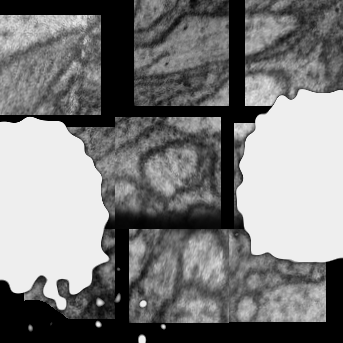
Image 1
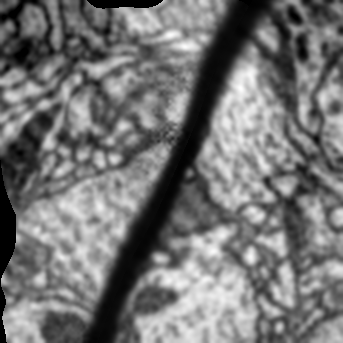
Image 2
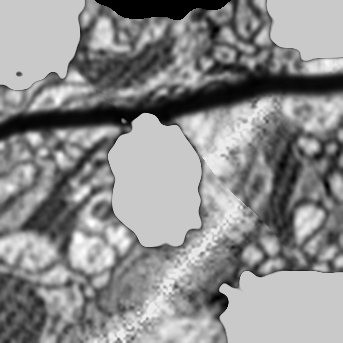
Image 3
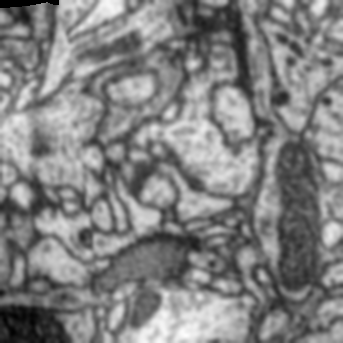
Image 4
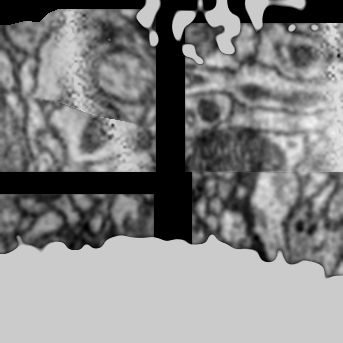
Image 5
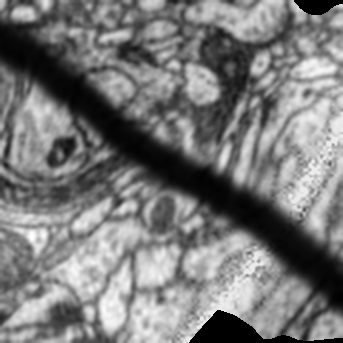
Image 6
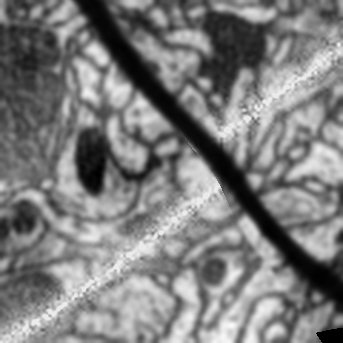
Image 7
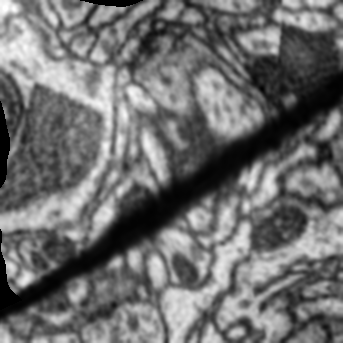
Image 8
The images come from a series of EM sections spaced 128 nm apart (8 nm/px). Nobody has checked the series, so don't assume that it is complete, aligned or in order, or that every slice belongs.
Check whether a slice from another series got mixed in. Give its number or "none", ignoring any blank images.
1

